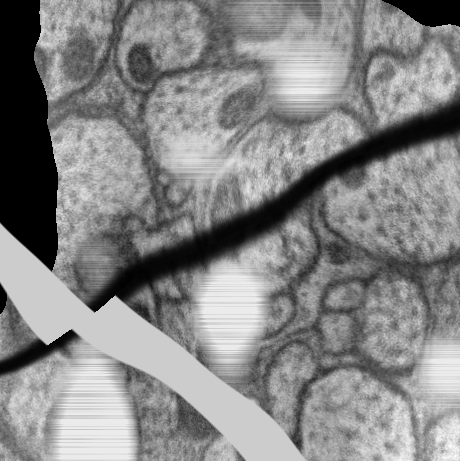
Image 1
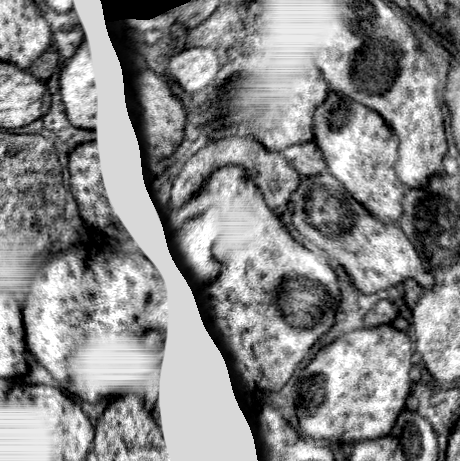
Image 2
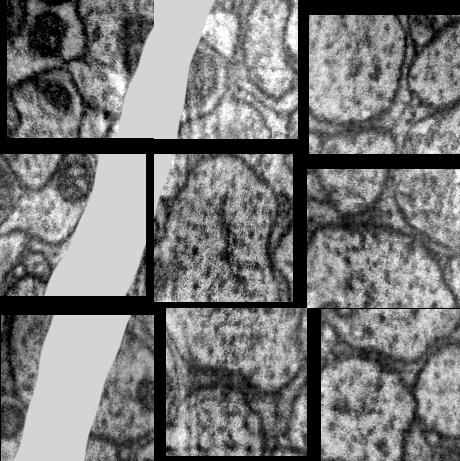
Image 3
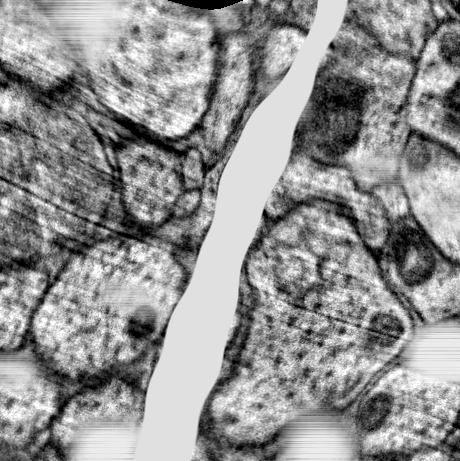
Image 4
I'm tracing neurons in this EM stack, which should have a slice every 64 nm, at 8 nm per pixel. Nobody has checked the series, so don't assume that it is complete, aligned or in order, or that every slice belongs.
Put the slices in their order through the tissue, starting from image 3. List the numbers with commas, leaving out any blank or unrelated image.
3, 4, 1, 2

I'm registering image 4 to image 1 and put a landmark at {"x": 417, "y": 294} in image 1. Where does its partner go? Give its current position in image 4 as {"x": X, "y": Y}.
{"x": 131, "y": 209}

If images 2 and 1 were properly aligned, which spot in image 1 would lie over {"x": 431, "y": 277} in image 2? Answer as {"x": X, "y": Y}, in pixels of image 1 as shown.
{"x": 128, "y": 226}

